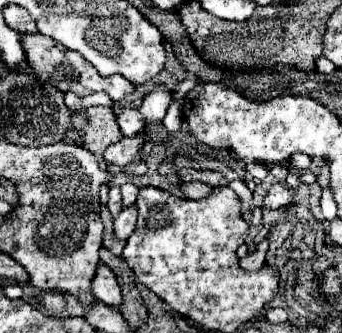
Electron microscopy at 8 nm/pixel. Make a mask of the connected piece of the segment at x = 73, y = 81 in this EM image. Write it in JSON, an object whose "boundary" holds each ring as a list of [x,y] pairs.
{"boundary":[[[32,33],[32,35],[20,35],[20,43],[22,49],[26,53],[26,61],[30,63],[30,71],[50,83],[52,87],[58,87],[58,91],[62,93],[76,93],[78,97],[86,97],[92,95],[96,91],[104,91],[104,93],[115,93],[115,102],[122,100],[125,96],[132,94],[134,85],[128,83],[122,75],[112,75],[112,77],[102,77],[80,53],[74,53],[70,49],[66,49],[64,45],[56,43],[54,39],[42,35],[42,33]]]}

